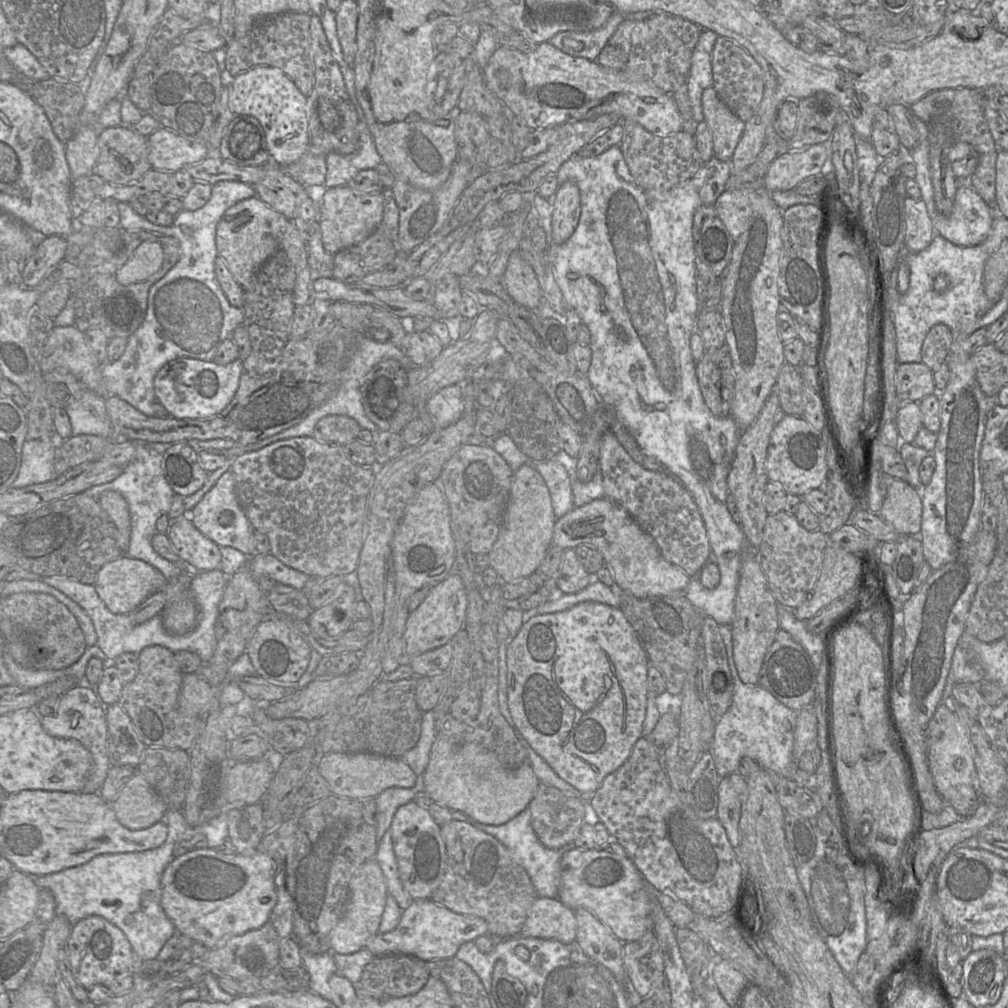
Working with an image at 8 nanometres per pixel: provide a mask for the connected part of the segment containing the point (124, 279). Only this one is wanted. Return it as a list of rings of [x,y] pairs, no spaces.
[[[143,241],[136,248],[132,257],[127,261],[127,263],[118,270],[116,276],[117,280],[123,285],[147,280],[151,275],[153,275],[160,269],[163,263],[163,259],[163,249],[159,243],[152,241]]]

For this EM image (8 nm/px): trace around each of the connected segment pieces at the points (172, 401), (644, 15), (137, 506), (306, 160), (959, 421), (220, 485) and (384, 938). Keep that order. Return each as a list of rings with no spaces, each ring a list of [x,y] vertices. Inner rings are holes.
[[[177,358],[166,363],[154,378],[158,401],[176,419],[201,419],[220,413],[233,399],[242,373],[242,359],[227,365],[193,358]]]
[[[643,11],[628,15],[614,13],[598,29],[585,32],[562,31],[552,36],[548,42],[567,55],[596,61],[601,50],[624,19],[643,20],[654,16],[657,13],[660,13],[660,11]],[[565,38],[582,43],[583,49],[577,51],[576,49],[565,45]]]
[[[138,443],[136,446],[138,450],[136,460],[124,466],[119,477],[109,483],[93,486],[84,492],[96,500],[105,491],[111,490],[120,493],[128,503],[131,518],[130,546],[126,555],[150,564],[168,581],[174,580],[183,573],[182,568],[161,557],[152,546],[152,539],[158,533],[156,522],[162,515],[168,514],[176,495],[166,481],[161,466],[163,453],[170,445]]]
[[[307,152],[296,162],[280,168],[303,186],[324,185],[327,172],[326,156]]]
[[[950,356],[945,362],[950,370],[950,379],[945,389],[939,393],[940,398],[940,429],[936,445],[931,452],[935,460],[935,469],[930,482],[922,490],[922,520],[919,539],[922,544],[925,561],[932,570],[956,559],[959,549],[971,542],[981,529],[981,507],[983,504],[983,481],[981,475],[980,452],[985,434],[988,411],[986,395],[981,390],[973,369],[973,363],[954,362]]]
[[[232,470],[226,471],[203,496],[201,501],[191,511],[190,519],[201,533],[218,546],[233,547],[248,557],[258,554],[255,529],[239,504]]]
[[[430,899],[413,900],[402,911],[397,927],[386,933],[376,934],[367,944],[374,957],[404,954],[425,962],[455,957],[465,942],[490,934],[487,922],[474,915],[459,914]]]

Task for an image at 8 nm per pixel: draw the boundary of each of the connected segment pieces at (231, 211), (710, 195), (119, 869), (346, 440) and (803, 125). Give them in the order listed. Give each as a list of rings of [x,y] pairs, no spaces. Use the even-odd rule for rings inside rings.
[[[250,197],[228,208],[216,227],[215,241],[218,255],[225,261],[234,279],[245,292],[254,288],[254,278],[261,266],[279,249],[283,249],[296,271],[296,281],[293,290],[293,302],[295,306],[300,307],[308,302],[313,304],[313,281],[311,281],[310,277],[310,269],[307,259],[307,247],[304,240],[302,239],[292,220],[272,209],[259,197]]]
[[[611,146],[602,154],[593,157],[582,157],[573,155],[561,165],[557,172],[558,187],[566,181],[574,182],[580,191],[581,214],[578,225],[573,235],[562,244],[552,242],[552,213],[555,194],[549,198],[543,198],[537,193],[532,195],[532,206],[539,217],[540,225],[548,238],[548,249],[545,251],[547,259],[552,266],[554,278],[563,295],[565,309],[574,310],[590,331],[590,344],[592,356],[589,370],[585,374],[595,394],[605,403],[612,405],[616,411],[616,419],[619,420],[630,432],[642,452],[661,462],[690,493],[703,519],[707,537],[711,548],[711,561],[716,563],[719,572],[719,583],[712,589],[705,588],[700,581],[700,573],[690,578],[685,588],[685,595],[692,606],[703,615],[713,618],[719,625],[731,625],[734,619],[734,604],[737,587],[740,580],[740,570],[744,557],[753,552],[748,547],[745,536],[739,526],[730,516],[725,499],[728,495],[726,483],[735,449],[738,443],[741,430],[731,416],[717,417],[711,413],[706,406],[696,377],[695,365],[690,348],[691,335],[696,331],[696,321],[699,313],[699,302],[696,296],[696,253],[692,237],[693,217],[696,209],[701,205],[713,206],[720,194],[725,190],[726,182],[730,177],[730,163],[720,161],[713,156],[708,162],[703,163],[698,172],[689,180],[681,182],[666,192],[651,191],[645,192],[632,177],[629,168],[624,160],[619,146]]]
[[[227,808],[222,810],[217,817],[200,826],[191,826],[186,821],[182,810],[168,809],[164,821],[168,826],[168,836],[158,848],[142,852],[102,854],[80,866],[31,877],[40,889],[51,891],[55,898],[57,915],[65,916],[72,925],[89,916],[103,917],[125,934],[136,955],[143,960],[156,959],[167,940],[178,933],[161,906],[161,877],[165,868],[178,856],[195,849],[197,842],[207,842],[208,848],[217,849],[228,839],[229,835]]]
[[[330,415],[322,418],[316,424],[312,437],[321,442],[346,445],[357,440],[361,430],[359,423],[353,418],[344,415]]]
[[[826,92],[797,100],[797,105],[797,126],[789,141],[791,150],[805,150],[828,141],[837,123],[846,117],[836,98]]]

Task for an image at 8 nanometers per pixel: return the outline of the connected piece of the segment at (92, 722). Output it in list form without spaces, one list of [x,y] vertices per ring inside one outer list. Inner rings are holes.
[[[87,684],[75,685],[60,697],[56,713],[41,720],[44,730],[50,736],[78,740],[91,752],[94,768],[82,792],[99,793],[113,763],[109,754],[106,706],[99,699],[95,688]]]

